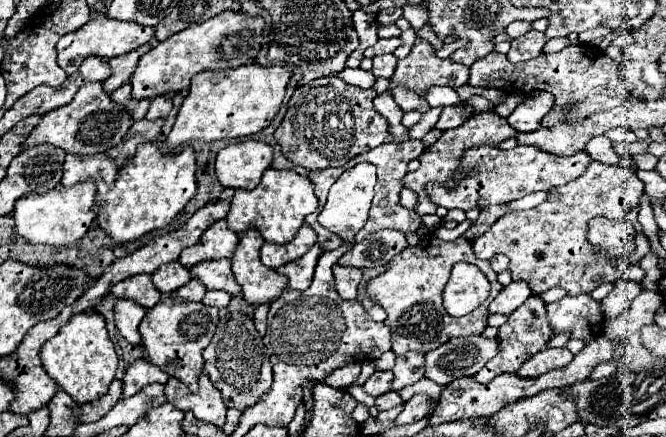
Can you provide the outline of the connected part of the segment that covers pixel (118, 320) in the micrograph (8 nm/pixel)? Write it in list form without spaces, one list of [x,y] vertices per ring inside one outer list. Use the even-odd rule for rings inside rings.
[[[119,299],[115,303],[115,325],[131,345],[141,343],[141,335],[139,335],[137,327],[139,327],[143,315],[145,315],[145,307],[137,305],[131,299]]]

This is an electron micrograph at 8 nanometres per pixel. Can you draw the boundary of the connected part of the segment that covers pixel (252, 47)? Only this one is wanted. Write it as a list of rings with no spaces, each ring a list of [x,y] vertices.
[[[223,11],[213,19],[183,29],[175,33],[171,39],[157,43],[149,53],[139,59],[139,65],[131,77],[133,97],[135,99],[153,99],[165,93],[177,93],[189,89],[191,77],[199,71],[217,71],[217,69],[231,69],[241,67],[253,61],[259,55],[263,43],[263,29],[265,21],[259,15],[245,15],[241,11]]]

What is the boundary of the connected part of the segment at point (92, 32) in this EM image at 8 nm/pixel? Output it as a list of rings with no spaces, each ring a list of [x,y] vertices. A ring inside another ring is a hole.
[[[97,13],[81,29],[77,29],[73,33],[67,33],[59,39],[59,43],[57,43],[57,53],[59,53],[57,61],[65,69],[65,73],[71,75],[71,73],[77,71],[77,67],[83,63],[85,57],[99,55],[99,57],[111,59],[111,57],[123,55],[127,51],[133,51],[133,49],[149,43],[153,39],[153,33],[155,33],[153,27],[145,27],[145,25],[139,25],[139,23],[133,23],[133,21],[117,21],[117,19],[111,19],[103,13]]]

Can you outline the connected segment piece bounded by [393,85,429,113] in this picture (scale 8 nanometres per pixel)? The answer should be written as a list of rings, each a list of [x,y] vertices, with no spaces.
[[[401,85],[393,89],[393,99],[395,99],[397,107],[403,109],[403,111],[419,111],[419,113],[425,113],[429,109],[429,105],[425,103],[425,99],[419,99],[419,95],[407,91]]]

